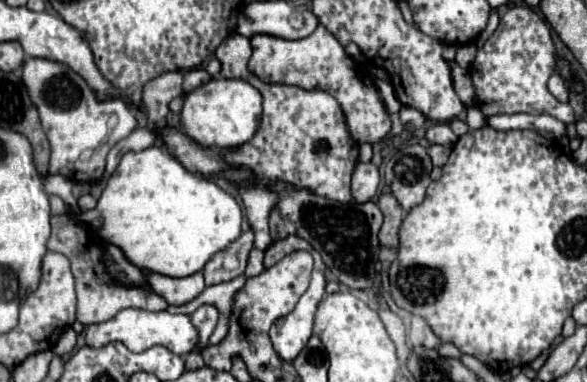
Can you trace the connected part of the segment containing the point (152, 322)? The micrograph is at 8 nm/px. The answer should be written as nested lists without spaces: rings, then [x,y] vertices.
[[[122,309],[114,319],[106,323],[88,325],[86,329],[86,341],[90,347],[104,347],[112,341],[122,341],[130,351],[140,353],[154,345],[162,345],[170,349],[176,355],[188,355],[198,347],[198,331],[194,331],[194,325],[190,317],[186,315],[172,315],[168,311],[144,311],[144,309]]]

